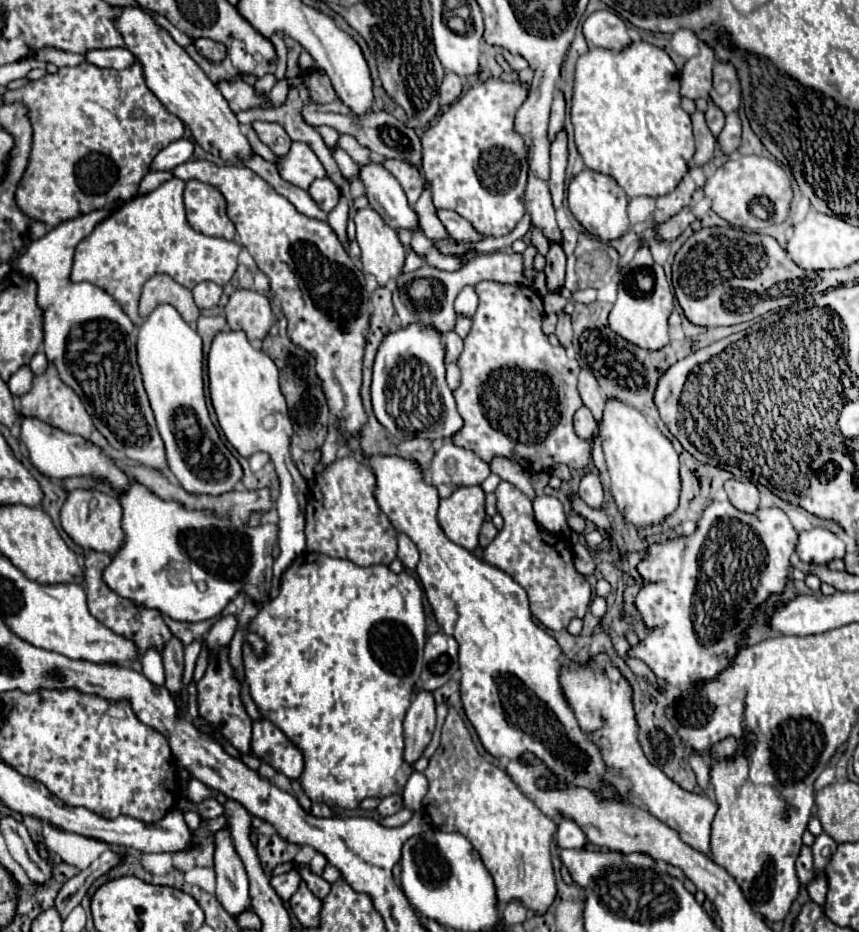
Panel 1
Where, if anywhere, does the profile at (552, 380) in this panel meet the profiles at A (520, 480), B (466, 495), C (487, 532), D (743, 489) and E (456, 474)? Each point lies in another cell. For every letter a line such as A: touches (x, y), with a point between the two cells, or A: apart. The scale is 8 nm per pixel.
A: touches (513, 461)
B: apart
C: apart
D: apart
E: touches (469, 449)

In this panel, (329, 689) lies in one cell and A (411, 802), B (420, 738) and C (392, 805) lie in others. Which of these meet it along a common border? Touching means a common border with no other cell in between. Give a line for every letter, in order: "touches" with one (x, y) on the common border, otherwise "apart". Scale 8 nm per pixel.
A: touches (406, 780)
B: touches (403, 729)
C: touches (390, 795)

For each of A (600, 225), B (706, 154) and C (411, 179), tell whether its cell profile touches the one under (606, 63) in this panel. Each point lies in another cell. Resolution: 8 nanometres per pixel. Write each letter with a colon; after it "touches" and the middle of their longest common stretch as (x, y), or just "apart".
A: touches (611, 177)
B: touches (694, 142)
C: apart

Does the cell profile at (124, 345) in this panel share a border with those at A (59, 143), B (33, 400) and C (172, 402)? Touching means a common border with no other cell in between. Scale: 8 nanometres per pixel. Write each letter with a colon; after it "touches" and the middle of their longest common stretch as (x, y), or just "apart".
A: touches (79, 215)
B: touches (74, 392)
C: touches (149, 402)

